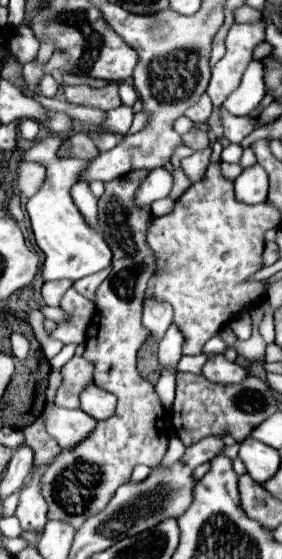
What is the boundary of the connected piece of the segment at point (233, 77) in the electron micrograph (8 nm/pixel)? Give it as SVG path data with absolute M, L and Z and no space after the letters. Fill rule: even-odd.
M250 22L242 26L232 26L226 38L226 54L212 70L212 80L208 84L208 96L226 98L238 88L244 68L254 60L254 48L266 40L266 22Z

